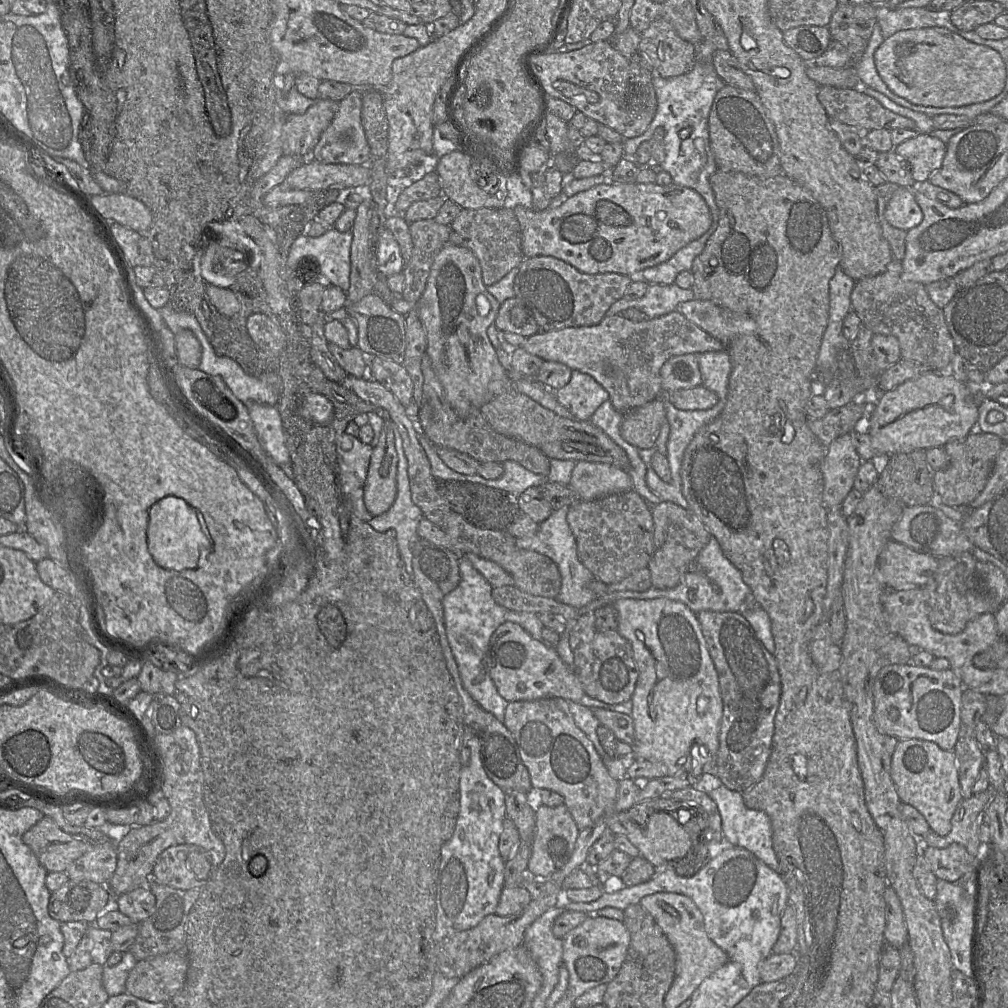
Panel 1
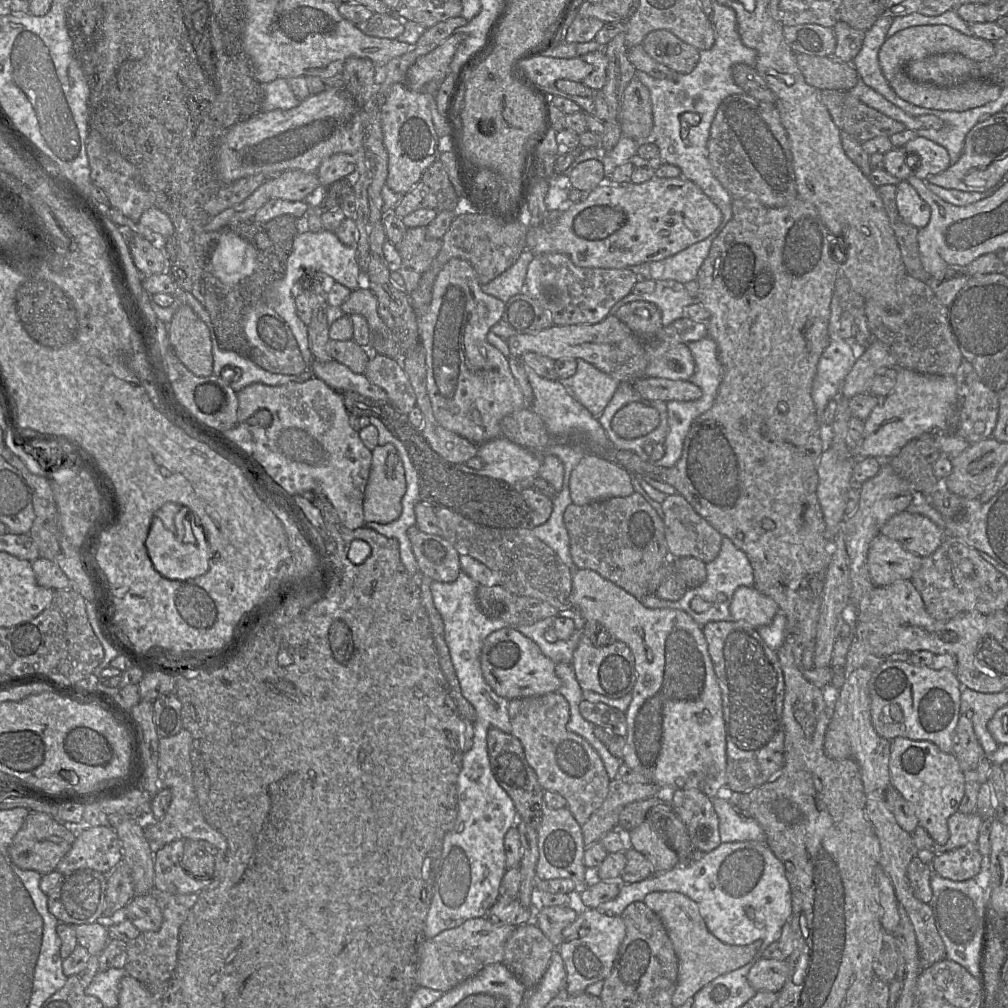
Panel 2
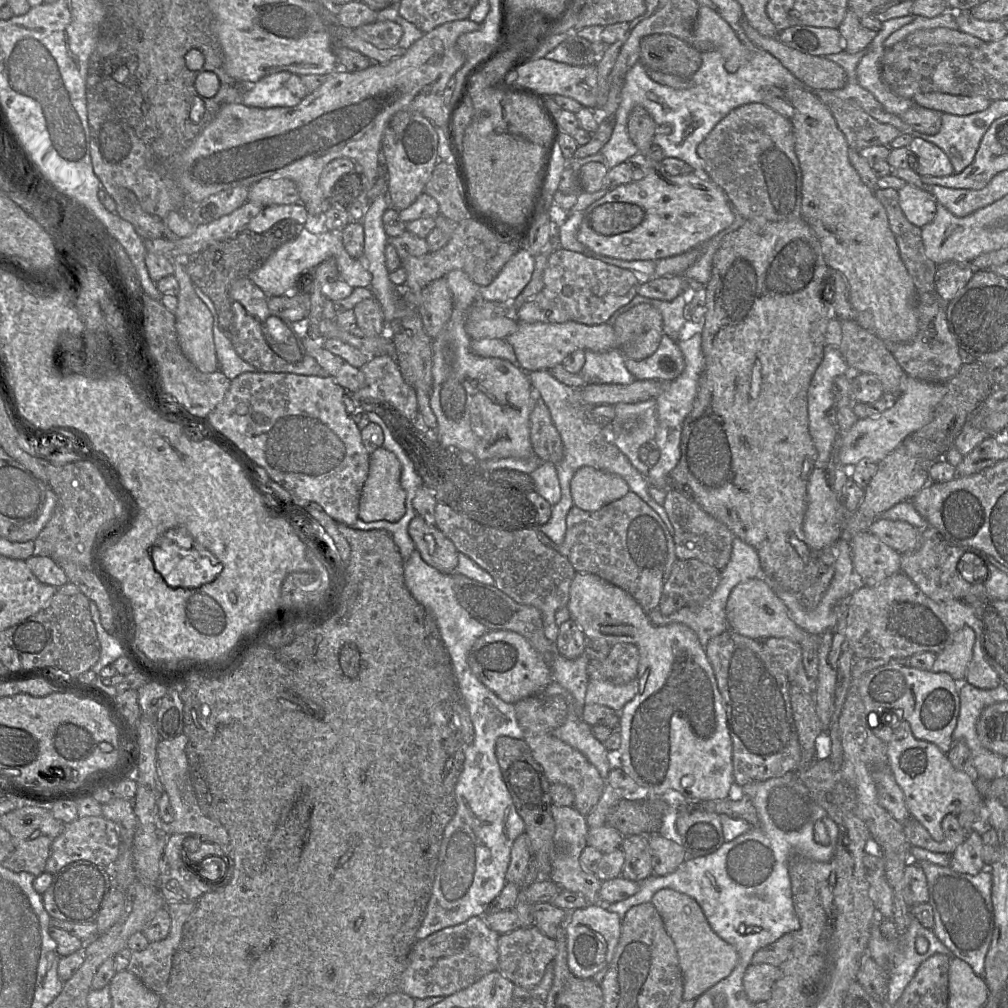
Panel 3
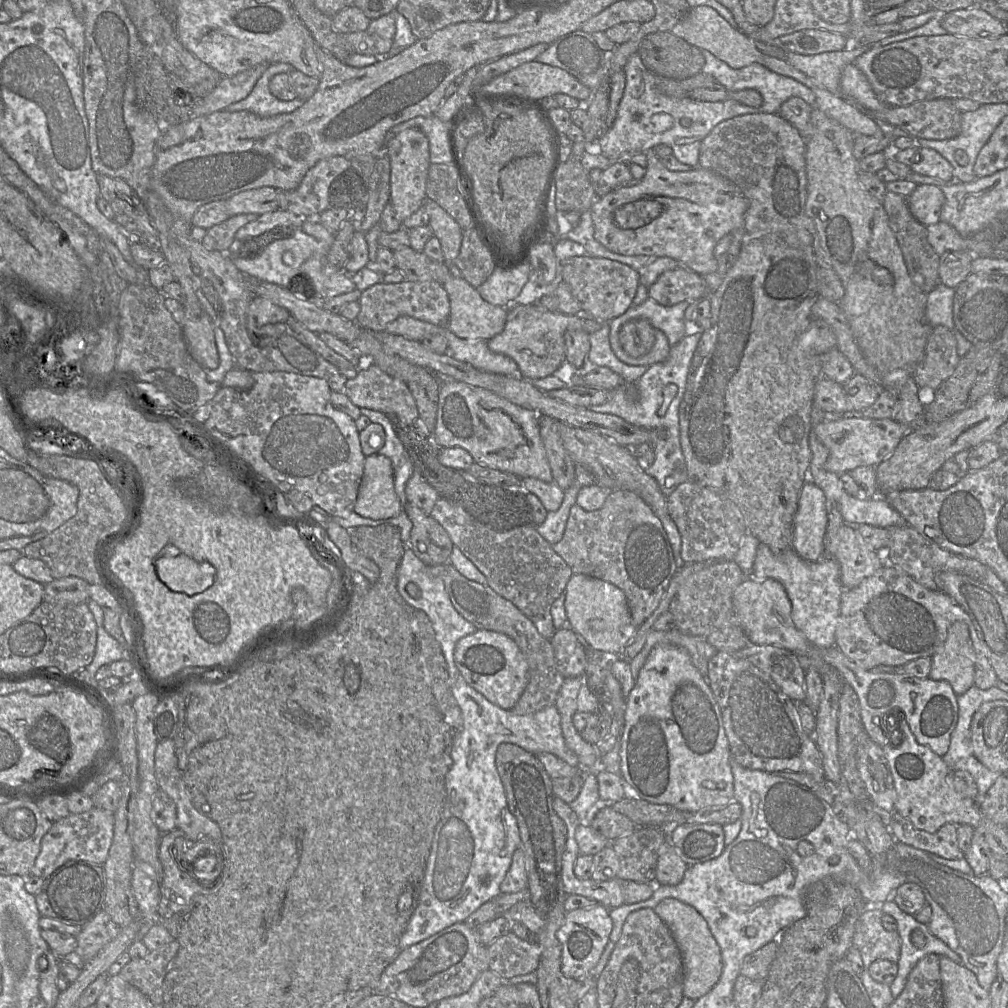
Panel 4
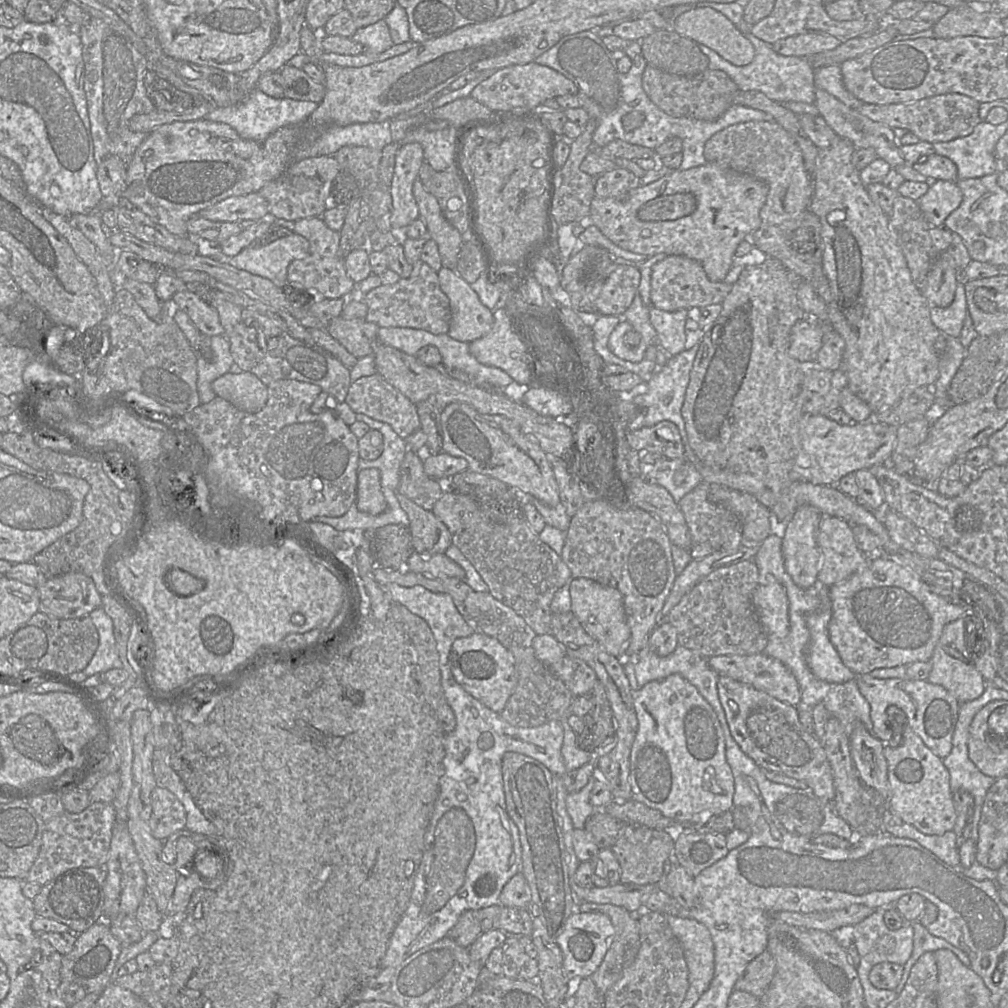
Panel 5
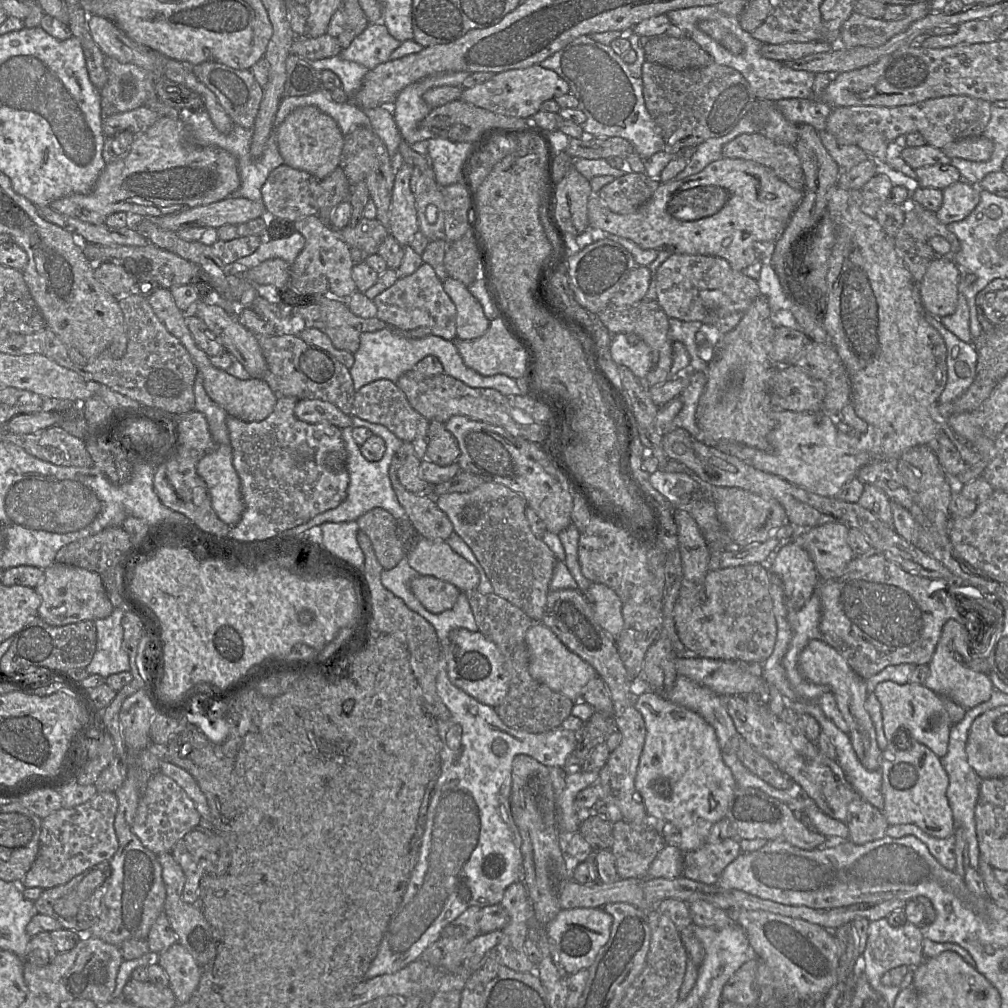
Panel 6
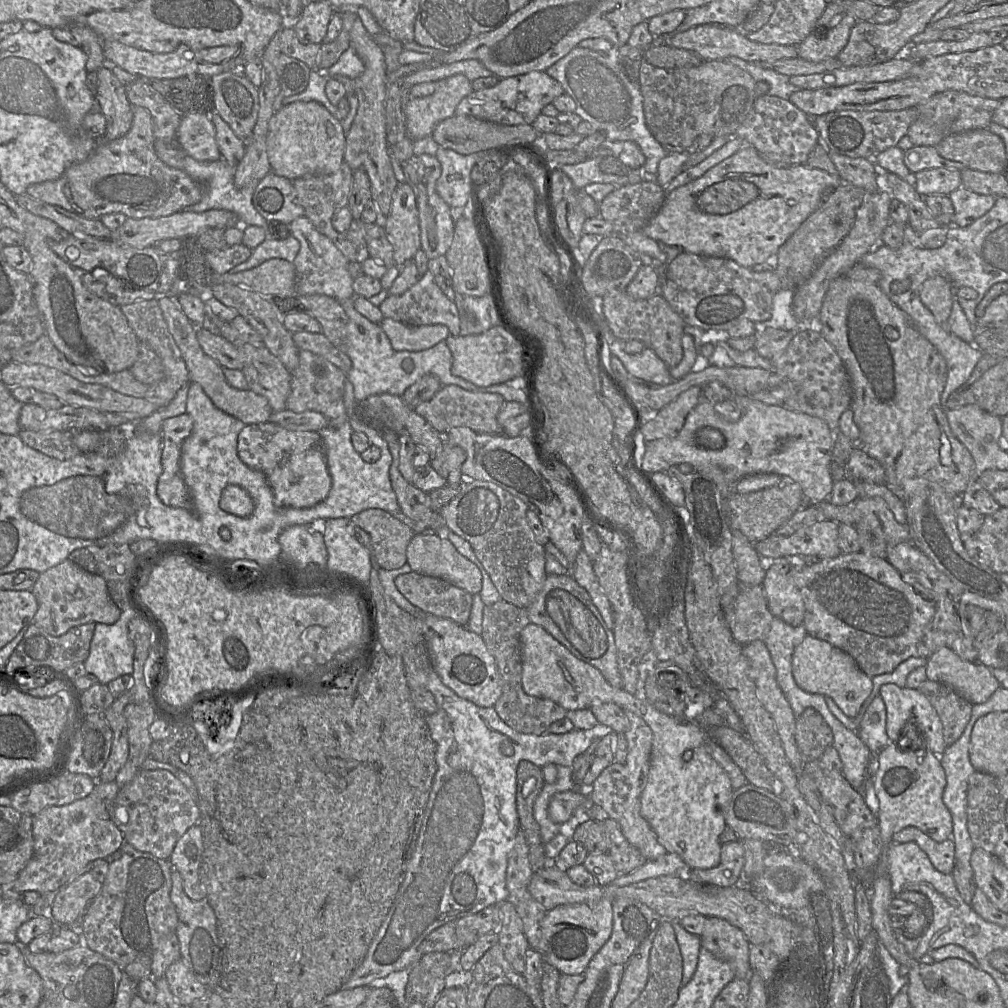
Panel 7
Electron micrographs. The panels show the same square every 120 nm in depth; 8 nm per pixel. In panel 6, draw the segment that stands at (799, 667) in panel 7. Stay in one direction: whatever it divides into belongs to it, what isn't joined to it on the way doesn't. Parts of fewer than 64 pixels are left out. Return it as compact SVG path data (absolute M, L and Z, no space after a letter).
M822 639L811 640L803 648L798 659L798 670L804 679L831 688L837 706L848 724L848 734L859 761L867 770L881 770L882 751L878 747L873 723L865 709L866 679L856 674L846 660Z

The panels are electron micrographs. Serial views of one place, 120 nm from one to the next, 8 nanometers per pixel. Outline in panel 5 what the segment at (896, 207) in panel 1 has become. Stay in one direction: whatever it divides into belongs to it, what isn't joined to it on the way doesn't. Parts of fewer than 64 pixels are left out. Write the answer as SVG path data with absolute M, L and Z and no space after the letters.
M931 181L928 191L916 202L920 207L925 220L931 227L944 227L946 218L956 210L963 199L963 193L956 182L953 181Z

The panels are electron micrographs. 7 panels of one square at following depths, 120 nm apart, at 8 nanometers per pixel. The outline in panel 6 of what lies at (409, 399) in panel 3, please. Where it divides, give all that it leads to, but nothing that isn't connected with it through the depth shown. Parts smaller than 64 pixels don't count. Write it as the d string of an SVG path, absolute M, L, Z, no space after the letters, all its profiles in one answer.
M386 379L368 383L355 392L352 416L382 425L394 433L401 441L410 443L419 438L426 438L430 422L412 408L405 394L394 382Z

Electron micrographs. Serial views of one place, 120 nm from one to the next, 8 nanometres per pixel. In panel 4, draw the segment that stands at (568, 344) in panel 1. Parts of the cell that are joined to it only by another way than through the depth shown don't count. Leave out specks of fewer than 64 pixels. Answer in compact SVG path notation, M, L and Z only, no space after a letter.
M509 303L504 307L507 309L507 321L504 330L487 341L490 351L497 354L503 354L513 359L520 370L520 377L528 381L535 381L537 379L551 376L557 372L563 363L566 361L564 334L568 330L582 330L588 334L592 334L600 330L603 324L609 322L599 322L591 316L586 316L583 311L576 315L565 315L561 313L554 313L546 310L541 305L522 305Z

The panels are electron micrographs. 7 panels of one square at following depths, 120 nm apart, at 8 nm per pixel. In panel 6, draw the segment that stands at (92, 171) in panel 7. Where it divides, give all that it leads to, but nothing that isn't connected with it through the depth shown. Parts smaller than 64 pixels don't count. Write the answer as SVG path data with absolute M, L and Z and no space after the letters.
M160 117L146 130L134 135L125 156L106 164L90 193L59 198L49 207L60 214L98 225L116 212L143 217L180 213L226 199L239 186L237 160L231 153L189 142L187 126L181 117Z

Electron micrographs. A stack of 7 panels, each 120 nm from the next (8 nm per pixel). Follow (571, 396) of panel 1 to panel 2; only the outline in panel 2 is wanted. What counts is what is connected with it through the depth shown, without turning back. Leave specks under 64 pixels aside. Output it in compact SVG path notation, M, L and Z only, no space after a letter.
M577 360L577 371L566 382L572 395L598 418L611 401L620 381L585 360Z

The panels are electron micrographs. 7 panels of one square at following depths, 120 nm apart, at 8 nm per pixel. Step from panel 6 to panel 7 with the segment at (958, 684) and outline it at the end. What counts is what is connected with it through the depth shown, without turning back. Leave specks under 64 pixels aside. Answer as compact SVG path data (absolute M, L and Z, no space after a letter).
M949 647L928 658L926 673L928 680L949 685L972 704L985 703L1001 687L989 667L966 660Z

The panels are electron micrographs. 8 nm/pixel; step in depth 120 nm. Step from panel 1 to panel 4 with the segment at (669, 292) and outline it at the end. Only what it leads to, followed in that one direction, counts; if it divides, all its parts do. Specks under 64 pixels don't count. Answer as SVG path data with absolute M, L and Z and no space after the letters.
M648 298L642 304L638 306L631 306L624 314L612 319L608 323L610 327L609 342L610 342L611 349L616 355L616 357L623 363L624 361L626 361L631 363L632 366L641 366L641 364L639 363L639 359L643 358L644 356L639 358L633 358L629 356L622 348L622 345L619 340L619 331L621 327L627 321L630 321L632 319L643 318L648 320L655 329L659 329L665 334L671 347L679 343L686 335L684 314L685 314L685 310L687 309L690 303L691 303L690 301L682 301L676 305L665 307L658 304L653 299Z

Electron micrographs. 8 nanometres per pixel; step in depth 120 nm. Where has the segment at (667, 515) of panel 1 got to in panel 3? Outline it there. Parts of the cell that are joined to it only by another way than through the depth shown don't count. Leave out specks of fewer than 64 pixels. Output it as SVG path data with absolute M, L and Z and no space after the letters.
M672 487L666 491L663 507L674 528L673 540L677 559L697 559L718 570L727 565L731 557L732 542L736 536L725 524L712 517L699 504Z

